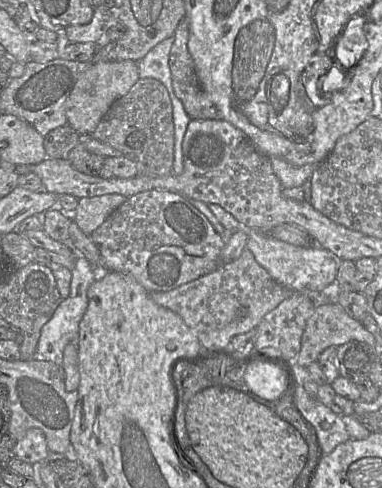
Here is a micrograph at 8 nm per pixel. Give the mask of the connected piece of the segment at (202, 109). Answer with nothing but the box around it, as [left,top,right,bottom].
[169,17,221,120]

